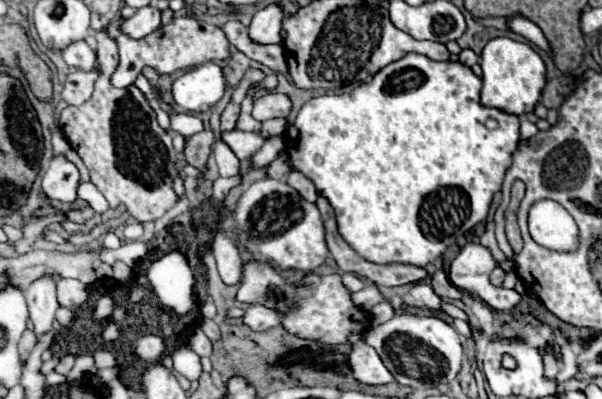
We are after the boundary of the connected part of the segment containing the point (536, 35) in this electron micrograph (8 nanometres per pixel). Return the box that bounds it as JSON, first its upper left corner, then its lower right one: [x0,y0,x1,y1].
[509,16,553,58]

